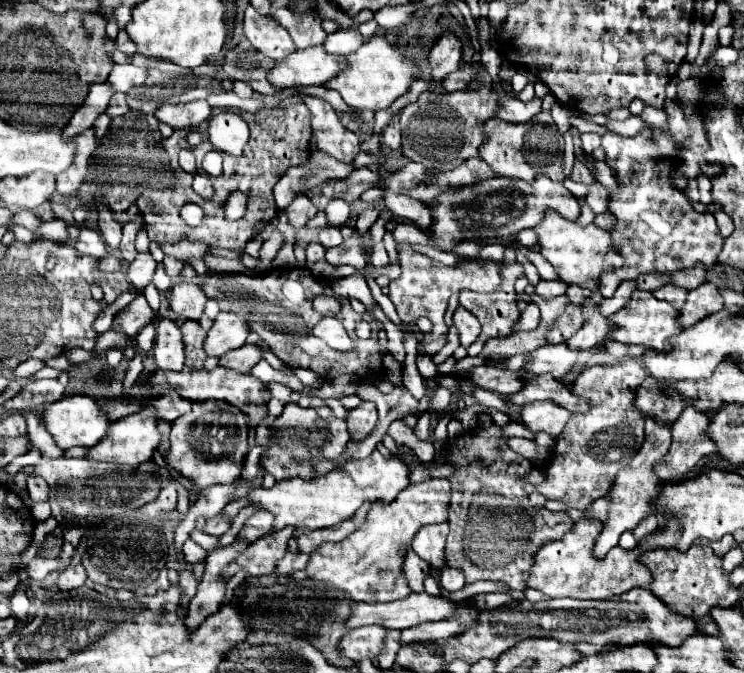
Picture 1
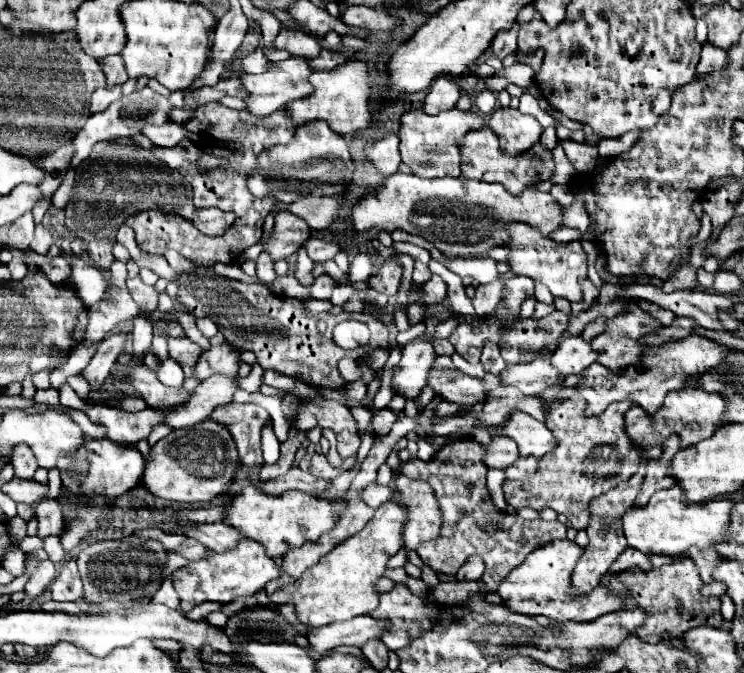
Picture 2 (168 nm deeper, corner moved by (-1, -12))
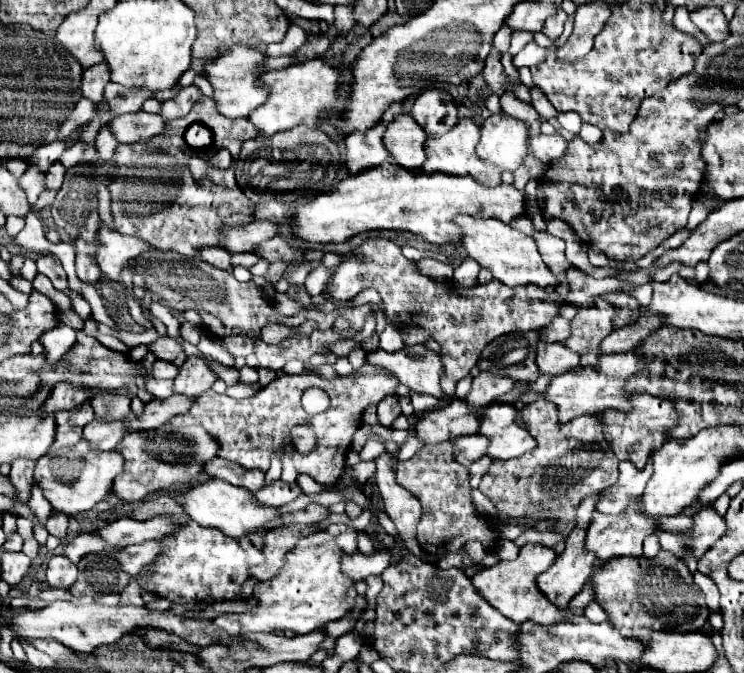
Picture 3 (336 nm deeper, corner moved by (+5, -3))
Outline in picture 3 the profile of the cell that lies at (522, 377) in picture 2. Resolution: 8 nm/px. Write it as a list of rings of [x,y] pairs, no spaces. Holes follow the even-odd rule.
[[[484,371],[472,381],[472,389],[468,391],[466,397],[462,397],[462,401],[466,401],[474,409],[480,409],[494,403],[500,395],[506,395],[512,389],[514,389],[514,383],[508,377],[500,377]]]

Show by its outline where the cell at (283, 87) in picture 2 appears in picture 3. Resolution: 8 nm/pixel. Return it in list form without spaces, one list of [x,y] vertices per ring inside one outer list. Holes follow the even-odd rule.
[[[234,45],[230,47],[224,55],[206,61],[204,63],[204,77],[210,81],[212,89],[214,89],[214,103],[216,103],[216,111],[224,117],[246,117],[250,115],[250,111],[254,111],[256,107],[260,107],[262,101],[266,101],[266,89],[256,89],[256,81],[260,77],[260,73],[254,71],[254,67],[264,59],[266,55],[262,55],[258,49],[252,47],[242,47],[242,45]]]

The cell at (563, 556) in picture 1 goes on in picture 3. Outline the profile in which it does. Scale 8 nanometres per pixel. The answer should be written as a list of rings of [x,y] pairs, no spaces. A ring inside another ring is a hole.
[[[524,545],[514,561],[500,561],[492,567],[486,567],[486,569],[474,573],[470,577],[470,581],[476,587],[476,591],[510,621],[514,621],[518,625],[524,621],[534,621],[538,625],[552,625],[552,623],[562,621],[566,615],[572,615],[568,609],[556,611],[556,607],[538,591],[538,587],[534,583],[534,577],[538,573],[546,571],[546,567],[550,567],[550,563],[554,563],[554,559],[556,559],[554,549],[548,549],[542,545]]]

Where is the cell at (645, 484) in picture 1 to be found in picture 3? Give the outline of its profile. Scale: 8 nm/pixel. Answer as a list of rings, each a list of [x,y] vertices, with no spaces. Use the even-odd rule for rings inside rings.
[[[590,495],[586,497],[580,507],[578,507],[578,513],[576,513],[576,527],[570,531],[570,535],[566,537],[566,549],[562,555],[558,555],[558,559],[554,561],[554,565],[550,569],[546,569],[542,575],[536,577],[536,585],[538,589],[558,607],[558,609],[566,609],[570,599],[580,593],[580,589],[584,587],[586,579],[592,575],[592,569],[594,569],[594,555],[590,555],[586,549],[584,549],[584,533],[586,533],[586,527],[590,525],[590,517],[594,513],[594,507],[596,507],[596,501],[598,501],[598,495]]]

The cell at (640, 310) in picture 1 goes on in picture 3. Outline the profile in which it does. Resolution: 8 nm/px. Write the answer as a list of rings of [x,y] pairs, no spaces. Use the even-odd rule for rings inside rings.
[[[597,296],[592,299],[592,306],[600,309],[579,309],[571,321],[572,335],[570,343],[566,345],[580,355],[580,365],[594,365],[598,363],[598,343],[612,333],[612,317],[616,309],[604,297]]]

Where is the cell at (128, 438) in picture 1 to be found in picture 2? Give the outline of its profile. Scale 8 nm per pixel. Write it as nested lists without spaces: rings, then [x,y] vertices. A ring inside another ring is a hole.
[[[108,438],[92,440],[88,442],[88,448],[80,448],[80,452],[76,452],[74,456],[66,456],[56,462],[56,468],[62,470],[62,482],[72,496],[90,496],[96,492],[112,500],[140,484],[144,466],[144,456],[136,448],[136,444],[118,444]]]

